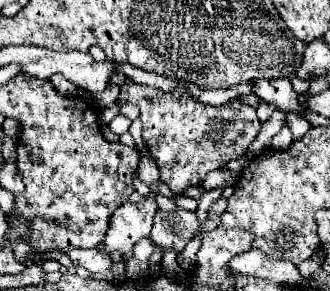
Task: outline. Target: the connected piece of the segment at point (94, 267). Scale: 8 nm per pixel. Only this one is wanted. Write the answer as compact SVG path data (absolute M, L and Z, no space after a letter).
M96 247L94 249L70 249L70 251L66 251L66 255L76 265L82 265L90 273L110 273L114 267L114 261L110 259L110 255L102 253Z

